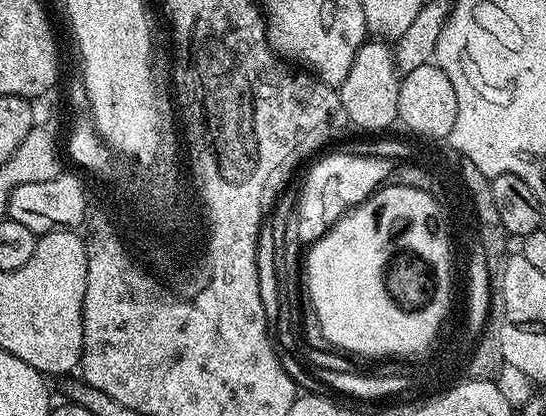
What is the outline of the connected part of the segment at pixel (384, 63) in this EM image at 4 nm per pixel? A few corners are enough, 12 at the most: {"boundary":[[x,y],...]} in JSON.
{"boundary":[[367,39],[340,85],[355,129],[398,120],[394,49]]}

